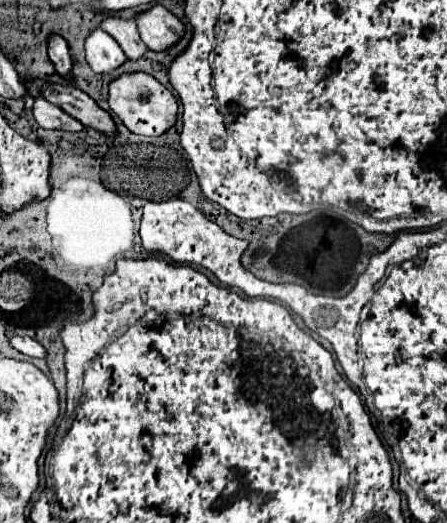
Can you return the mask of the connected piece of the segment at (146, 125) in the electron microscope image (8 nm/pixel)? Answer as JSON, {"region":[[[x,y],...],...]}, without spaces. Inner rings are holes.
{"region":[[[130,73],[112,81],[108,105],[112,113],[128,127],[128,131],[148,137],[158,137],[166,133],[176,123],[176,115],[178,115],[176,97],[162,83],[158,83],[152,75],[146,73]]]}

